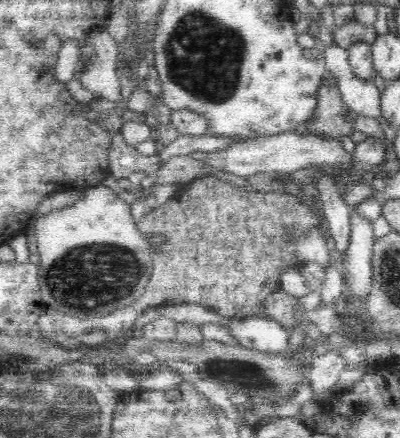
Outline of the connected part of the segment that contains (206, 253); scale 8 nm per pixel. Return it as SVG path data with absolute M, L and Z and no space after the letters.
M208 174L207 176L203 176L201 179L195 179L187 184L182 184L176 191L175 195L169 199L166 203L157 207L154 211L147 213L144 217L142 217L138 222L138 229L140 233L144 236L144 238L157 236L157 234L163 234L166 240L162 244L160 244L154 255L152 256L153 266L152 266L152 275L147 282L147 286L145 286L145 292L135 300L135 302L131 302L131 304L114 310L111 314L107 316L98 316L89 319L79 319L73 318L68 314L63 314L58 310L53 310L52 308L47 307L45 312L39 316L39 320L36 322L35 331L44 336L50 336L50 338L54 338L57 335L67 335L67 336L79 336L83 334L91 333L94 329L101 329L101 331L105 331L109 339L111 339L111 344L121 336L125 336L127 331L131 331L131 327L133 326L135 320L139 318L142 312L145 312L147 308L151 307L159 307L159 306L167 306L167 305L180 305L180 304L200 304L201 306L207 307L208 309L213 309L215 312L218 312L221 316L226 316L230 318L243 319L251 316L263 316L260 315L261 307L263 306L263 302L265 302L265 297L269 296L271 292L275 292L279 290L280 285L280 274L283 269L287 269L289 267L300 268L301 264L304 264L303 261L298 260L296 254L294 253L294 248L288 244L291 239L296 239L299 233L303 231L309 230L310 228L315 228L319 225L320 214L315 212L315 210L311 209L311 205L307 205L301 197L297 196L297 194L291 194L289 192L279 192L279 191L257 191L254 189L246 189L237 188L236 186L231 186L228 182L219 180L216 176L212 174Z

